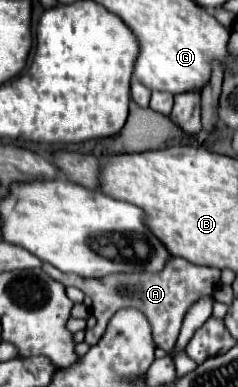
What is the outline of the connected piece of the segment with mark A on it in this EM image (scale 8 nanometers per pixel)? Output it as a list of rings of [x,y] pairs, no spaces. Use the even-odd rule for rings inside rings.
[[[169,257],[165,267],[159,273],[113,273],[113,275],[105,275],[101,279],[91,279],[91,277],[79,277],[79,275],[67,275],[61,273],[59,269],[55,269],[49,263],[43,263],[41,269],[51,275],[55,281],[63,283],[63,285],[73,285],[77,289],[81,289],[87,297],[91,297],[93,307],[91,313],[97,319],[97,325],[93,329],[87,329],[85,333],[85,341],[89,345],[95,345],[101,337],[103,331],[109,323],[109,319],[119,311],[119,309],[127,309],[133,307],[137,311],[141,311],[153,331],[153,341],[157,347],[165,349],[167,353],[175,347],[175,341],[179,337],[179,329],[183,323],[183,317],[187,313],[187,309],[203,295],[213,295],[215,285],[219,283],[219,269],[213,267],[199,267],[199,265],[191,265],[189,261],[183,261],[179,257]]]

